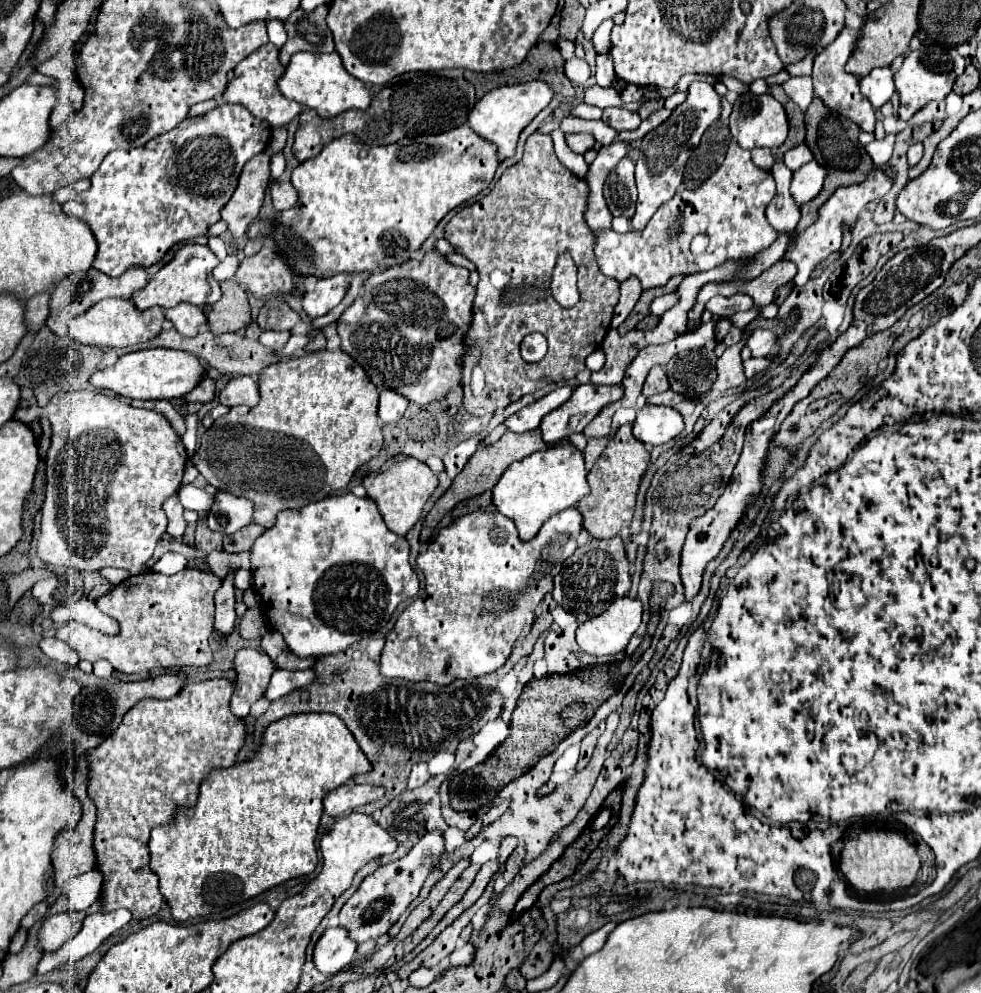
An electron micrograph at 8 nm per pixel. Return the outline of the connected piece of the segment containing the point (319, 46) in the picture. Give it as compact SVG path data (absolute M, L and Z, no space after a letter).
M321 5L315 11L303 11L297 9L291 13L291 17L285 21L285 29L289 33L287 43L279 49L279 61L287 67L289 59L297 51L311 51L311 53L331 53L335 49L333 35L327 29L325 17L327 17L327 7Z

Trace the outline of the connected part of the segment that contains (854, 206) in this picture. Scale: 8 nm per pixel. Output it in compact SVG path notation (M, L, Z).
M871 169L869 177L865 177L863 183L839 187L839 189L831 195L831 199L819 209L819 219L817 219L811 227L807 227L803 233L799 233L799 235L791 241L791 245L789 245L789 249L787 249L787 259L793 261L793 263L797 265L797 269L799 269L797 275L795 275L795 279L793 279L799 287L809 281L811 271L813 271L823 259L827 259L831 253L839 251L841 239L843 239L843 225L853 227L853 223L855 223L855 219L859 217L861 209L863 209L869 201L873 201L875 197L883 197L883 195L891 189L891 185L893 185L893 179L891 179L883 169Z

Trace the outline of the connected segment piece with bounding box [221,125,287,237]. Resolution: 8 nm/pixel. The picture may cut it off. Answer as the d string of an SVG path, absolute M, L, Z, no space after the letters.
M281 125L279 129L273 129L271 131L271 139L269 139L269 145L267 149L263 149L263 153L255 155L253 159L247 161L247 165L243 167L241 171L241 177L239 177L239 185L233 193L233 197L229 199L229 203L221 209L221 219L229 223L229 233L233 237L241 237L247 227L251 225L251 221L257 217L261 205L263 205L263 197L265 197L265 191L267 191L267 185L271 183L271 169L269 169L269 163L271 163L271 155L283 151L287 143L287 125Z

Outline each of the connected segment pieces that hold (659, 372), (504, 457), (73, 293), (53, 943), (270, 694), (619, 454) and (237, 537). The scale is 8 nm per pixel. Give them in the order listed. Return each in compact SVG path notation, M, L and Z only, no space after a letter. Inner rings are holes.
M653 367L651 371L649 371L649 375L647 375L647 381L645 381L645 385L643 385L643 395L645 397L651 397L651 395L655 395L655 393L663 393L663 391L667 391L669 389L669 381L667 381L667 375L665 375L665 371L663 371L663 367Z
M535 429L535 431L527 431L527 433L511 433L507 431L497 443L493 445L483 445L475 451L475 455L467 461L465 469L453 479L453 485L445 491L445 495L433 505L433 509L429 511L429 515L425 517L425 523L423 523L423 529L421 529L421 541L427 541L431 537L431 533L435 531L435 527L439 525L439 521L445 517L447 511L451 511L459 501L465 501L465 499L471 499L471 497L477 497L485 491L491 491L495 487L495 483L501 479L501 475L505 473L505 469L513 463L513 461L521 461L523 457L535 453L535 451L545 451L549 445L541 439L541 429Z
M135 267L129 269L127 273L123 273L121 277L107 277L103 273L99 273L97 269L89 269L89 271L79 271L73 273L69 277L65 277L53 291L51 291L51 301L49 301L49 319L47 319L47 327L61 339L71 339L67 321L71 321L73 317L83 315L87 309L91 309L91 305L99 303L105 297L123 297L123 299L131 299L131 295L139 289L143 289L147 285L147 271Z
M59 913L43 921L39 929L39 945L43 947L43 951L59 949L65 941L69 941L75 933L81 931L81 925L73 925L69 917L71 913Z
M279 669L279 671L273 673L265 697L269 701L275 701L275 699L285 697L287 693L291 693L295 689L305 689L307 685L311 685L313 679L315 679L313 669L307 669L307 671L287 671L287 669Z
M623 425L611 437L609 445L605 447L603 455L591 467L587 481L589 481L589 495L585 495L577 509L583 515L583 527L597 539L611 539L619 535L621 539L629 537L629 527L635 511L635 495L639 489L639 481L649 467L649 451L643 443L635 441L631 433L631 425Z
M247 525L239 531L235 531L231 537L223 537L223 551L227 553L241 553L241 551L251 551L251 545L255 539L263 533L263 527L259 525Z

